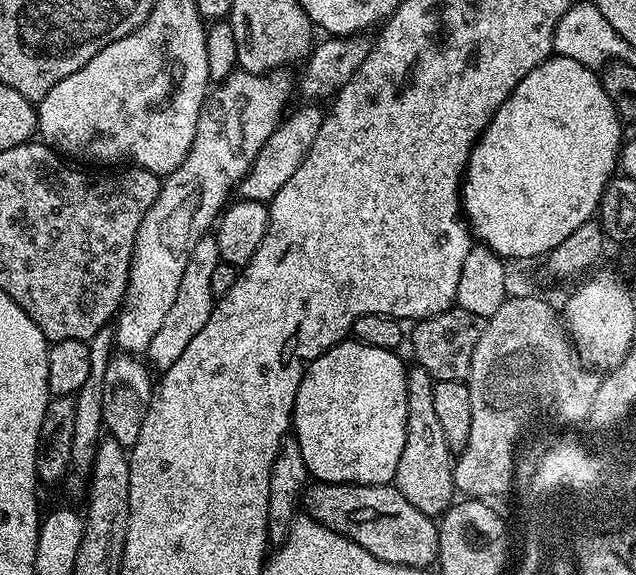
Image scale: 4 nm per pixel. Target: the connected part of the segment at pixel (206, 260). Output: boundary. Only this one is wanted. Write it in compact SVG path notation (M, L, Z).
M209 235L200 240L194 247L192 257L188 260L186 271L182 275L182 283L178 287L178 299L174 299L174 307L166 315L159 331L154 331L154 339L150 339L150 347L146 354L146 361L153 370L163 371L170 367L186 351L190 339L206 327L212 314L214 298L210 291L210 279L214 276L214 267L221 264L220 252L215 236Z

